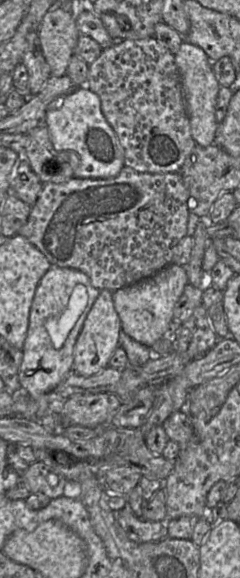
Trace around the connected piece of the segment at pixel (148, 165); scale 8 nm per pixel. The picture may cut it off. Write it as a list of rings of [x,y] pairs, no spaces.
[[[156,38],[119,40],[102,49],[97,59],[89,65],[84,88],[98,95],[101,111],[122,147],[125,166],[144,173],[179,172],[196,143],[190,132],[189,118],[174,54],[159,45]]]

